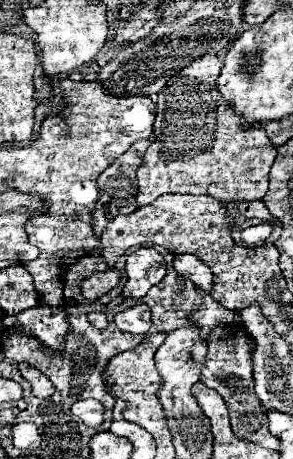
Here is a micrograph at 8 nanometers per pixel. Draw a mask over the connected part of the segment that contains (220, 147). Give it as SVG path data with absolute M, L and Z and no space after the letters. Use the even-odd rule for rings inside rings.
M210 52L184 66L178 78L158 92L156 100L156 142L146 150L146 164L138 170L136 202L146 206L162 194L208 194L222 202L260 200L268 192L268 172L274 164L276 150L266 132L258 126L242 126L242 120L222 104L218 86L222 62ZM194 86L200 90L194 92Z

